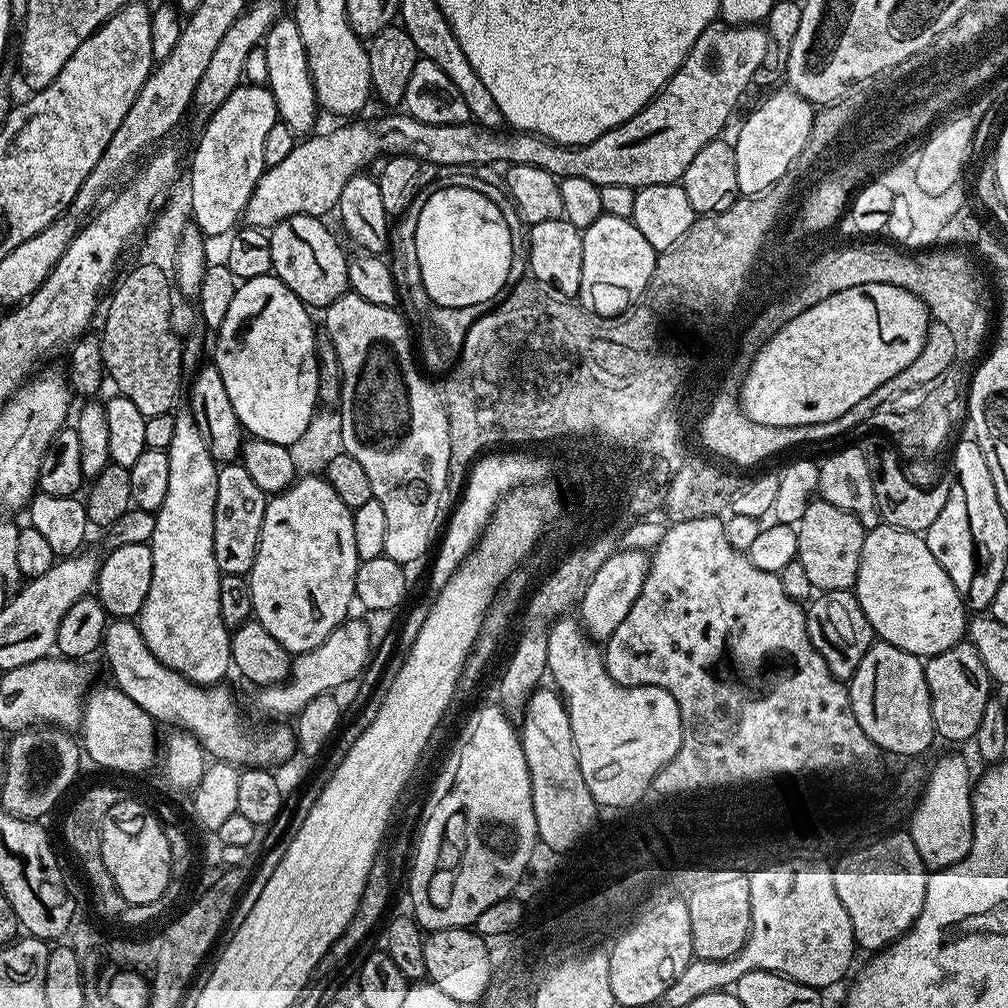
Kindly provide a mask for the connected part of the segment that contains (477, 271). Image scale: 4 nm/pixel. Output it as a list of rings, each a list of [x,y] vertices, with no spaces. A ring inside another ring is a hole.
[[[440,188],[425,198],[420,213],[416,212],[414,219],[417,222],[414,264],[422,272],[426,292],[434,302],[438,302],[438,306],[460,308],[466,301],[478,298],[483,292],[490,294],[494,288],[500,288],[504,272],[510,271],[512,234],[509,220],[503,217],[499,203],[495,204],[486,193],[476,188]]]

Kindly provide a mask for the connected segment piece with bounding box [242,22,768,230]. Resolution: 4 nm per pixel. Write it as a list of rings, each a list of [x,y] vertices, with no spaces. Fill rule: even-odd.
[[[714,22],[710,26],[706,26],[706,30],[702,30],[702,34],[698,34],[698,38],[694,42],[694,46],[686,54],[686,58],[682,62],[679,70],[671,76],[669,80],[664,83],[664,87],[660,89],[655,98],[653,98],[645,108],[638,110],[638,114],[634,114],[634,118],[630,118],[626,122],[622,122],[614,130],[606,130],[606,134],[602,134],[598,138],[594,138],[594,142],[589,144],[577,144],[569,146],[566,144],[555,144],[553,140],[548,140],[544,136],[536,136],[532,132],[517,132],[515,130],[500,130],[494,128],[484,128],[481,124],[469,122],[467,124],[427,124],[426,122],[418,122],[418,118],[409,116],[407,114],[399,114],[400,116],[384,116],[381,120],[376,120],[373,124],[352,124],[356,122],[344,122],[341,128],[336,128],[333,132],[324,132],[321,136],[317,134],[309,135],[307,138],[296,142],[290,154],[279,162],[278,165],[270,165],[265,167],[264,172],[258,178],[258,182],[254,186],[254,194],[250,194],[250,202],[246,206],[242,220],[245,225],[253,228],[263,228],[271,230],[275,224],[283,220],[289,220],[294,214],[306,214],[307,216],[319,216],[321,218],[327,217],[327,212],[337,207],[340,202],[340,195],[342,194],[342,186],[346,186],[346,182],[350,182],[352,176],[357,175],[368,163],[371,162],[375,156],[379,158],[387,158],[390,156],[413,156],[415,160],[419,160],[421,165],[428,166],[428,164],[437,164],[440,168],[464,168],[467,164],[496,164],[501,160],[504,166],[511,166],[514,164],[529,164],[530,166],[538,166],[538,170],[546,170],[550,174],[554,174],[558,178],[586,178],[590,182],[594,182],[600,186],[630,186],[637,190],[645,188],[646,186],[658,186],[659,184],[674,184],[683,181],[684,171],[686,166],[690,166],[690,162],[694,162],[694,157],[698,155],[698,150],[702,150],[702,146],[706,146],[706,142],[717,139],[721,135],[720,132],[728,124],[728,119],[732,116],[732,111],[736,108],[736,103],[744,96],[744,91],[748,88],[748,83],[751,85],[756,78],[756,71],[758,66],[762,66],[762,62],[766,56],[768,49],[768,33],[763,27],[755,24],[726,24],[723,22]]]

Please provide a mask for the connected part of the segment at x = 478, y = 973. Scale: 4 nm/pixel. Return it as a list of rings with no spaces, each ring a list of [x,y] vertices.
[[[471,927],[431,933],[424,941],[424,961],[428,971],[427,979],[462,1006],[472,1006],[481,1000],[490,982],[491,963],[484,937],[476,935]]]

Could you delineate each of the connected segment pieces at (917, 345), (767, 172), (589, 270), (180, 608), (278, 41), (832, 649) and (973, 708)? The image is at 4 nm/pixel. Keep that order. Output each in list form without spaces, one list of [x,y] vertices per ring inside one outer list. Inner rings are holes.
[[[870,282],[866,286],[850,286],[838,294],[830,294],[830,298],[818,302],[818,306],[810,306],[810,310],[798,314],[798,318],[786,322],[786,326],[779,328],[760,347],[760,351],[752,359],[752,365],[749,366],[748,375],[739,386],[739,405],[751,420],[758,422],[762,426],[806,426],[807,424],[821,424],[822,422],[830,422],[834,418],[842,418],[842,414],[857,411],[861,407],[860,403],[867,396],[875,397],[879,393],[880,387],[886,382],[890,382],[890,378],[904,376],[906,366],[914,363],[924,343],[927,342],[929,327],[930,313],[928,305],[919,300],[910,290],[902,290],[898,286],[886,286],[878,282]]]
[[[780,90],[769,91],[772,93],[741,122],[740,133],[734,139],[741,196],[756,196],[793,171],[810,138],[814,105],[791,90],[776,91]]]
[[[599,216],[582,242],[582,286],[579,303],[593,316],[616,318],[627,313],[649,291],[658,253],[626,218]]]
[[[183,410],[175,413],[176,421],[174,422],[174,438],[170,441],[167,448],[167,454],[170,458],[170,482],[166,486],[166,499],[162,501],[162,506],[156,514],[154,522],[154,534],[150,541],[152,557],[154,558],[154,570],[150,574],[150,590],[146,594],[146,602],[142,606],[138,617],[138,625],[141,630],[142,638],[146,646],[150,648],[150,653],[158,658],[158,662],[164,663],[170,670],[177,671],[178,674],[198,685],[219,685],[227,674],[228,668],[233,667],[232,663],[232,637],[230,630],[222,622],[222,602],[218,602],[218,586],[222,575],[218,562],[214,562],[214,502],[218,494],[218,461],[206,450],[206,442],[202,434],[198,434],[198,422],[194,422],[191,411]]]
[[[281,18],[270,26],[264,36],[263,45],[266,50],[266,87],[274,94],[276,111],[279,119],[296,134],[308,134],[316,124],[316,91],[312,85],[312,75],[308,69],[306,46],[302,46],[302,33],[298,31],[298,22],[295,18]],[[304,132],[304,133],[301,133]]]
[[[830,590],[819,593],[807,605],[806,615],[810,642],[814,650],[822,654],[830,674],[834,674],[841,682],[851,681],[858,670],[858,662],[862,662],[866,650],[874,642],[872,627],[858,602],[855,591]]]
[[[969,640],[956,643],[950,650],[929,657],[925,661],[924,673],[928,693],[931,696],[932,722],[937,737],[948,742],[966,742],[975,739],[978,724],[982,720],[988,697],[992,694],[992,679],[982,658]]]

